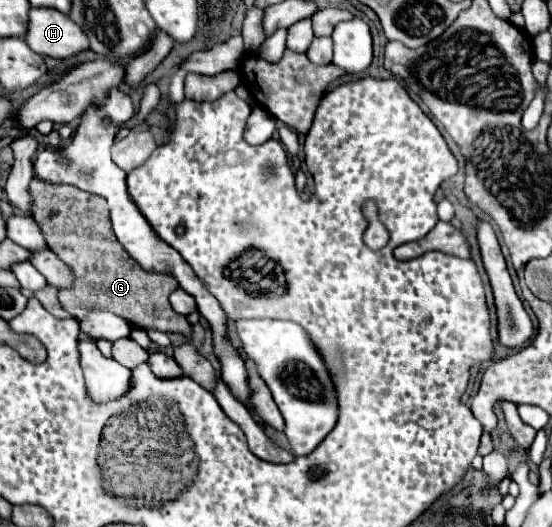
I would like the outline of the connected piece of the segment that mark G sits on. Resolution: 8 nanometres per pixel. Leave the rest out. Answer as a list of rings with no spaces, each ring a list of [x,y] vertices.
[[[33,177],[29,183],[29,193],[33,197],[33,219],[41,227],[49,249],[57,253],[75,275],[71,289],[59,291],[59,303],[65,311],[75,319],[81,319],[91,309],[105,309],[135,327],[151,327],[163,333],[175,331],[185,337],[191,335],[187,319],[173,313],[169,305],[169,295],[179,287],[179,283],[167,273],[145,273],[145,269],[129,257],[111,229],[107,201],[103,197],[69,185],[53,185],[39,177]]]

